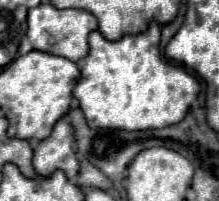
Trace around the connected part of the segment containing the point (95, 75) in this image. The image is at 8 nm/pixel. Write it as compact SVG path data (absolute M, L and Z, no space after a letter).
M154 22L150 24L148 32L136 36L124 36L122 40L116 42L106 40L98 30L94 30L88 38L88 44L90 44L88 56L78 62L80 80L74 88L74 98L80 102L80 108L90 128L128 130L128 132L166 128L178 124L186 116L190 104L196 100L200 92L200 84L192 74L188 74L182 66L172 66L170 62L160 58L160 26Z

